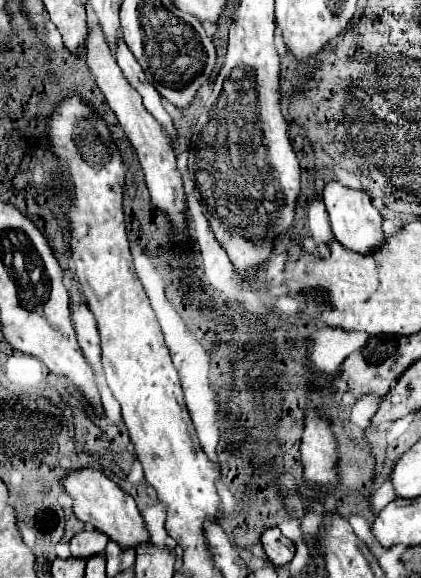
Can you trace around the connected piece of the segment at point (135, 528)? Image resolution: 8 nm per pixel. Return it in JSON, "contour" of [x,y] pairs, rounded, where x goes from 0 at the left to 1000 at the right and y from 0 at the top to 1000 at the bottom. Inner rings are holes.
{"contour":[[[185,811],[147,829],[157,853],[176,863],[176,888],[190,901],[214,905],[228,919],[257,926],[276,936],[285,950],[323,950],[337,939],[356,936],[356,922],[342,908],[342,898],[309,856],[299,856],[271,832],[261,832],[242,815],[228,811]]]}

